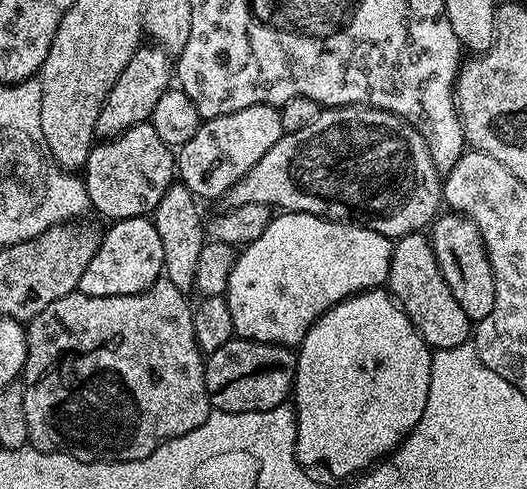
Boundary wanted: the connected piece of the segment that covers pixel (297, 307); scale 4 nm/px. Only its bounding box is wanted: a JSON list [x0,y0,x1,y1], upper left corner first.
[224,211,393,345]

